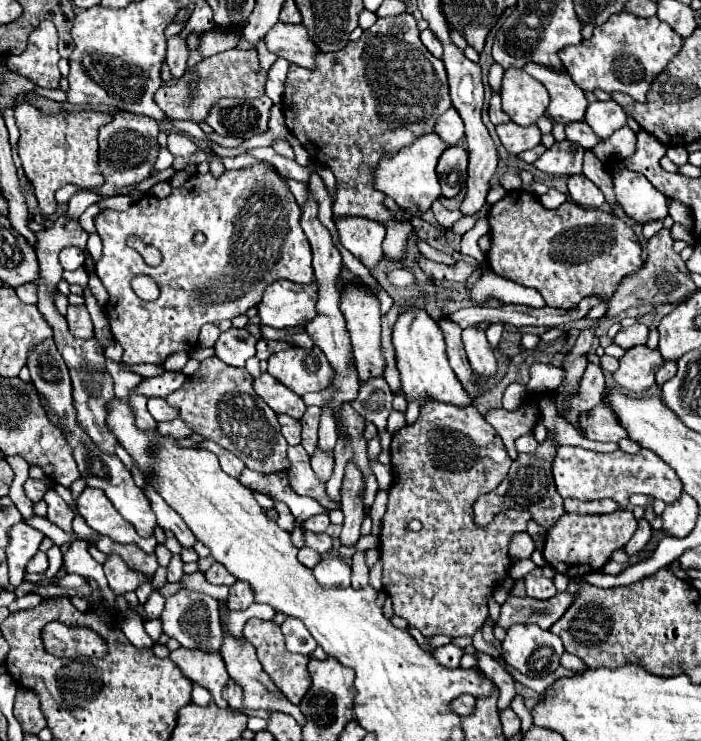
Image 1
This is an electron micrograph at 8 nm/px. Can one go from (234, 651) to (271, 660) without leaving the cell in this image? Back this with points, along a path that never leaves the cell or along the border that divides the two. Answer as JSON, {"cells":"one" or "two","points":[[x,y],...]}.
{"cells":"two","points":[[244,639],[254,646],[255,653],[258,660],[262,663],[263,669],[276,683],[282,694],[292,704],[299,705]]}

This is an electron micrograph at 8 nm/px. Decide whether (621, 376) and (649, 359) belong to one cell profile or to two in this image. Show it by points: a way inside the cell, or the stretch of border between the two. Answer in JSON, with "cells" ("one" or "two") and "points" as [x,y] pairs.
{"cells":"one","points":[[633,367]]}

